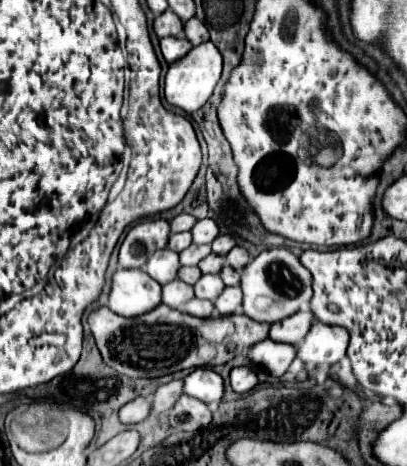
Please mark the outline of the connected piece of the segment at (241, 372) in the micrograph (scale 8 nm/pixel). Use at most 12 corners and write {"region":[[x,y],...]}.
{"region":[[249,368],[231,370],[231,388],[237,394],[253,390],[257,376]]}

